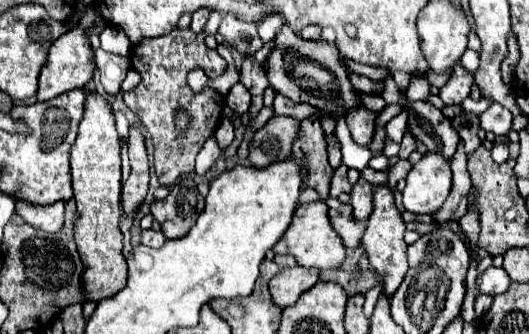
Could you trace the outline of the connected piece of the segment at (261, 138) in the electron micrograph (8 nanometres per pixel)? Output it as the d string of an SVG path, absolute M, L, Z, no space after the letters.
M273 116L257 130L249 148L249 162L255 168L267 168L275 160L291 158L295 138L299 138L299 120L291 116Z

